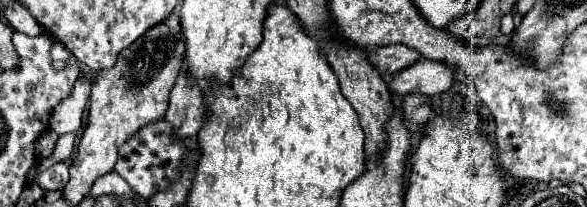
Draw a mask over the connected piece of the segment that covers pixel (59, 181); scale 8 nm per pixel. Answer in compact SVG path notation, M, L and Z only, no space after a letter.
M56 163L56 165L48 167L46 171L38 173L36 183L44 191L60 191L68 183L68 167L64 163Z

